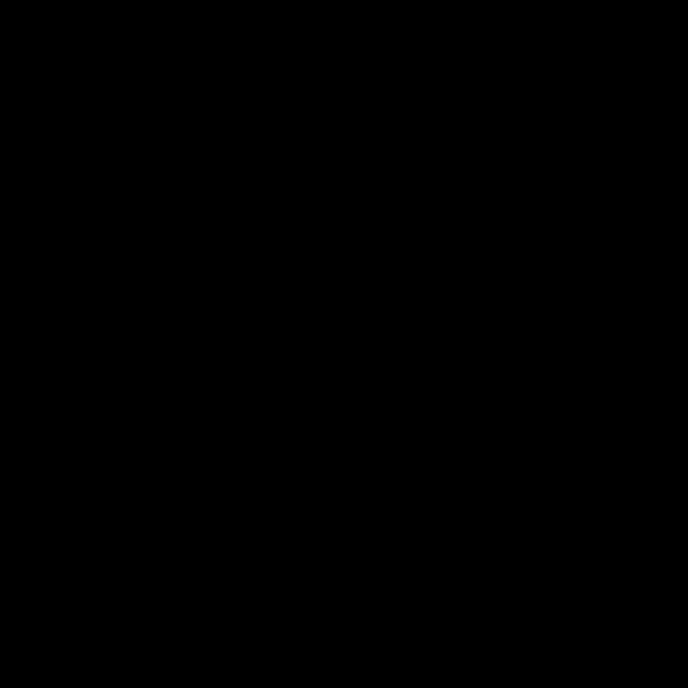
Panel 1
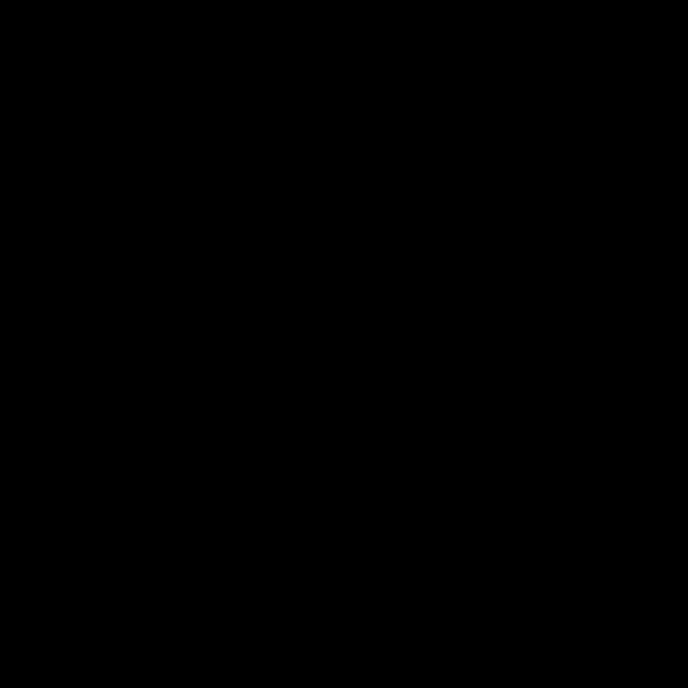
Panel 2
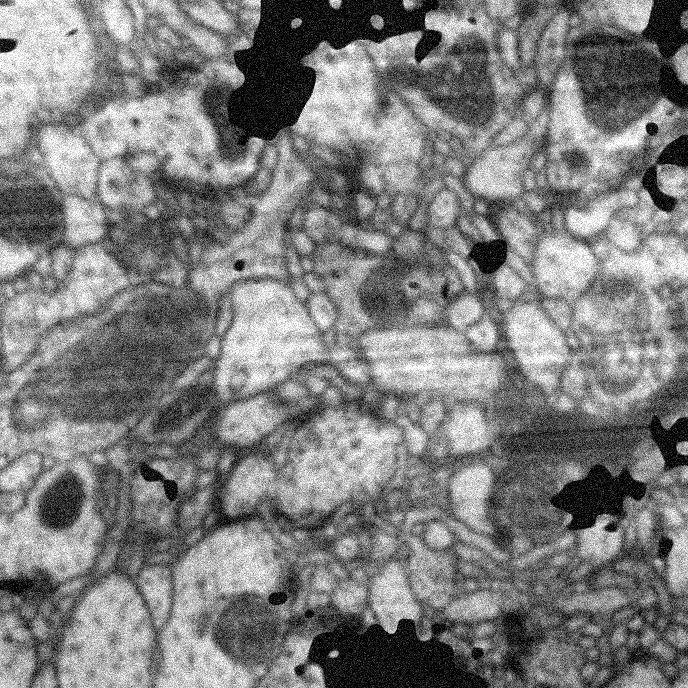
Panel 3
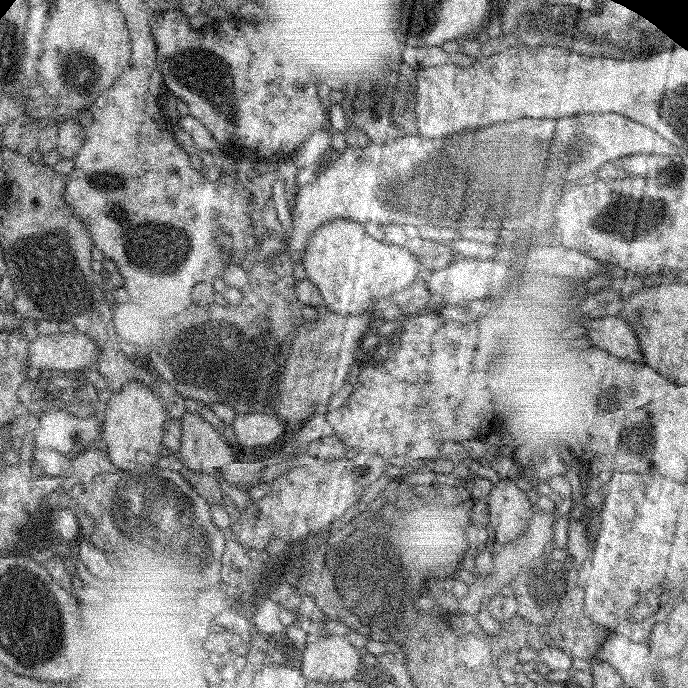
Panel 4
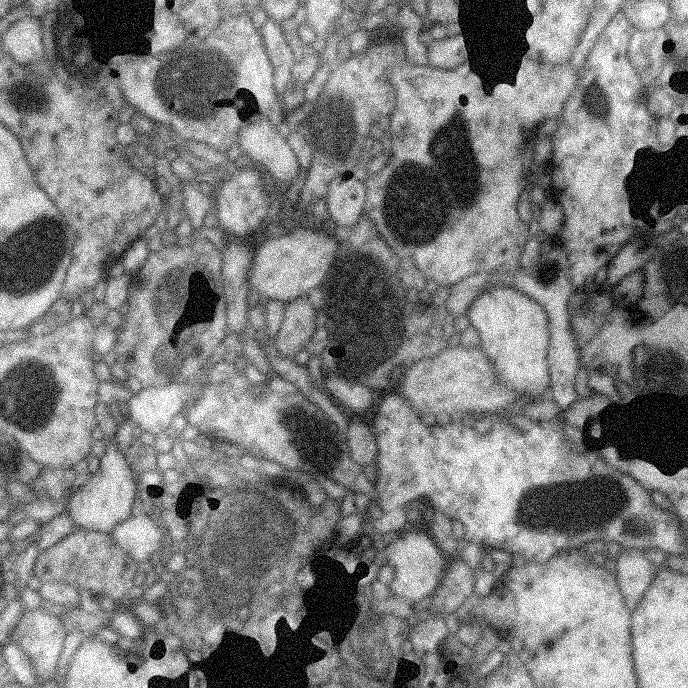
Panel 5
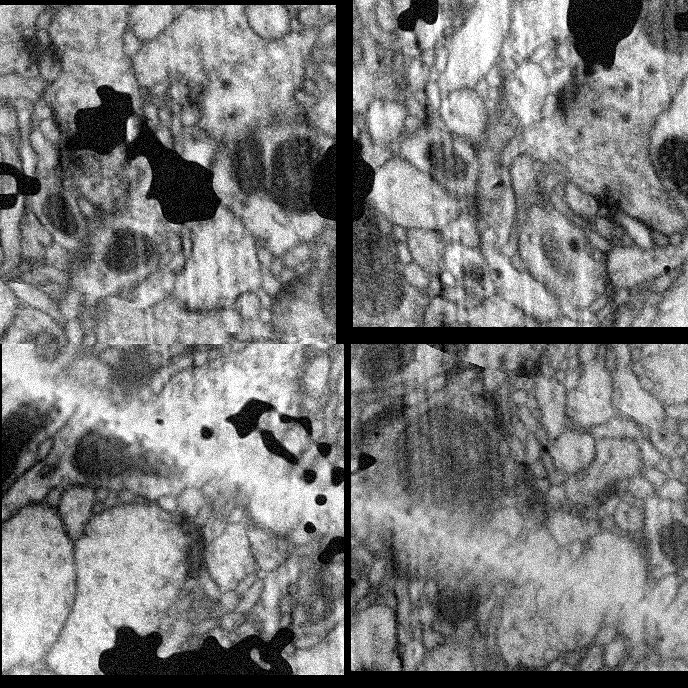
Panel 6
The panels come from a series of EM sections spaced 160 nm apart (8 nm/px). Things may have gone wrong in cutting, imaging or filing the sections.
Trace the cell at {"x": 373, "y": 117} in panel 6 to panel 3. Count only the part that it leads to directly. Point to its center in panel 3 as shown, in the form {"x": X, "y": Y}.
{"x": 443, "y": 212}

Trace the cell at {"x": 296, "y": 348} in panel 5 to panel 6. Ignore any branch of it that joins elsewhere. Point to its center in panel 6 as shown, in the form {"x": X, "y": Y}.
{"x": 425, "y": 248}

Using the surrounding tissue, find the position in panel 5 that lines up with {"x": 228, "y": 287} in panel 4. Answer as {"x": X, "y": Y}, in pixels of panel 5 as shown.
{"x": 429, "y": 271}

